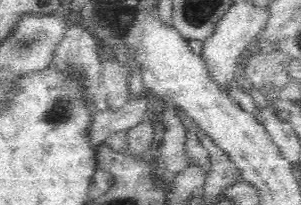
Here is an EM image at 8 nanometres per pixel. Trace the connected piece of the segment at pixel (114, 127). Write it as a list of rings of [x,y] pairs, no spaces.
[[[144,90],[138,100],[129,100],[116,111],[92,111],[92,124],[90,124],[90,144],[97,151],[108,136],[119,131],[127,132],[140,123],[145,117],[147,99]]]

